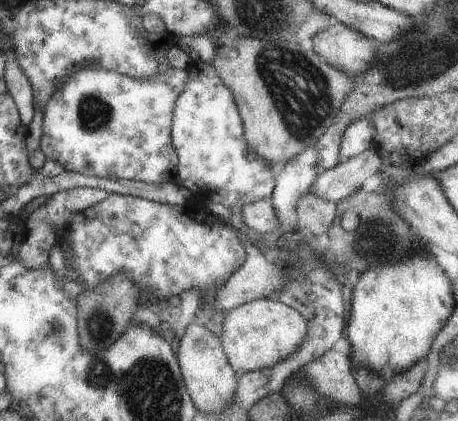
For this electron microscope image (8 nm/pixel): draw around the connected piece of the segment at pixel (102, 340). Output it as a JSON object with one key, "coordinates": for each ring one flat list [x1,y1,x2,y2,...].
{"coordinates":[[114,274,106,282,93,286,94,290,82,291,74,302,76,306,76,328,78,342,82,348,90,350,90,354,98,355,110,346,118,334,126,328,138,302,138,288,124,274]]}

